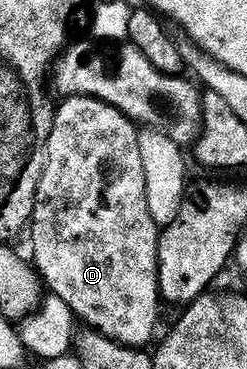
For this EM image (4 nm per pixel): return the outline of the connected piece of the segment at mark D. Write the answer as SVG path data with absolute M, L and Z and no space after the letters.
M73 95L71 97L64 97L59 100L58 106L52 112L52 124L50 125L50 137L44 146L44 168L42 169L42 177L38 177L38 185L36 186L36 196L34 197L34 205L32 206L32 218L30 220L30 232L32 231L32 255L30 254L31 262L34 264L43 286L49 292L58 297L62 297L62 301L66 301L66 305L71 309L73 316L77 320L84 322L85 328L102 333L106 337L110 337L114 341L118 341L127 347L139 347L141 349L147 348L153 342L152 334L156 331L156 318L160 315L160 305L162 306L162 298L159 291L158 279L158 261L156 260L156 240L158 234L158 225L154 221L154 217L150 217L150 209L146 205L146 177L142 173L142 153L138 153L138 127L131 119L118 109L114 109L110 104L103 103L101 99L90 99L87 95Z

